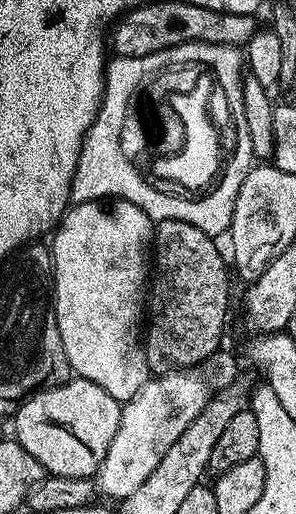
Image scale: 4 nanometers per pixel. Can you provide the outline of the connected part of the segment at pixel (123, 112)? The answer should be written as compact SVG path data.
M113 56L108 59L105 68L105 91L101 97L101 107L85 134L81 151L75 164L75 174L71 184L70 199L74 203L100 202L111 198L122 198L137 206L137 182L139 175L130 151L121 143L121 133L126 133L127 123L131 118L133 98L125 98L125 86L129 86L129 78L133 78L133 86L150 81L145 74L137 74L141 66L137 62L145 62L145 56Z

